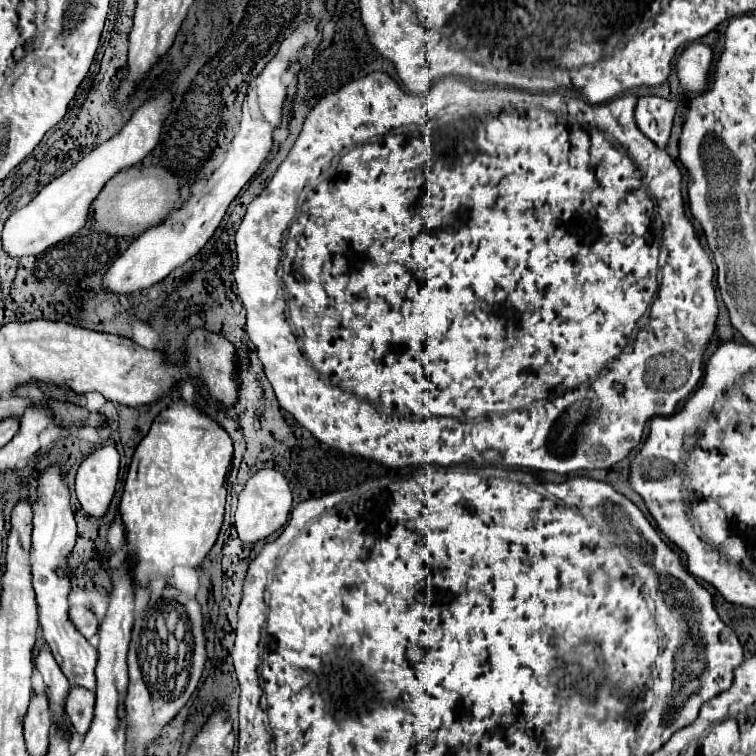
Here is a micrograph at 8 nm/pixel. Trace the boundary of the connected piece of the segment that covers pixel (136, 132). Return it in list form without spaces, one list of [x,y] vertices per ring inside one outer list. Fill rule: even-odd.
[[[168,90],[154,94],[148,98],[122,126],[118,134],[114,134],[104,144],[98,144],[92,152],[88,152],[76,166],[66,170],[62,176],[54,178],[48,186],[44,186],[38,196],[24,208],[16,210],[4,224],[2,244],[10,256],[34,256],[44,252],[46,248],[58,244],[64,238],[74,236],[80,228],[84,228],[88,210],[92,200],[100,194],[104,184],[114,178],[120,170],[138,164],[144,160],[160,140],[160,130],[164,126],[164,118],[168,118],[168,106],[172,106],[172,94]]]

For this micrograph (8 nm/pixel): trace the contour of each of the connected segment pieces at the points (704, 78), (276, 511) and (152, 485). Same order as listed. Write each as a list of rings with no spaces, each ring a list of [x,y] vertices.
[[[694,42],[690,44],[682,56],[678,58],[676,72],[680,78],[682,90],[690,92],[704,92],[708,88],[708,74],[710,74],[710,64],[712,64],[714,52],[710,46]]]
[[[274,468],[258,470],[246,482],[244,490],[238,496],[238,506],[234,512],[234,526],[236,526],[238,538],[246,544],[254,544],[258,540],[272,536],[276,530],[280,530],[286,524],[290,508],[292,508],[292,492],[288,488],[286,478]]]
[[[178,400],[162,410],[152,422],[150,432],[136,446],[128,478],[124,484],[124,494],[120,502],[120,514],[128,532],[128,552],[136,556],[136,566],[132,576],[136,584],[148,584],[150,578],[170,576],[176,564],[198,568],[204,556],[214,546],[226,506],[226,478],[232,464],[232,440],[228,432],[208,418],[194,404]]]

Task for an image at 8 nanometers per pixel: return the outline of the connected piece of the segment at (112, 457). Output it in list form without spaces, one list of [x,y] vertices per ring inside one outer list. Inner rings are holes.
[[[100,446],[78,468],[76,496],[82,510],[92,518],[102,518],[116,492],[120,454],[114,446]]]

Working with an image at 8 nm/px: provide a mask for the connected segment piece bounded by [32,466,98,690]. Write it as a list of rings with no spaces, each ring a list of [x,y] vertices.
[[[50,466],[38,486],[38,500],[34,504],[34,530],[32,530],[32,586],[36,592],[38,602],[38,618],[40,618],[40,630],[50,646],[58,666],[62,668],[64,676],[72,684],[80,684],[88,690],[96,690],[96,660],[98,652],[94,646],[88,644],[88,640],[78,634],[72,620],[68,618],[68,594],[70,594],[70,578],[60,576],[58,570],[66,570],[68,556],[76,544],[76,522],[70,508],[70,490],[62,480],[60,468]]]

